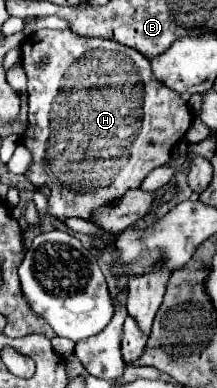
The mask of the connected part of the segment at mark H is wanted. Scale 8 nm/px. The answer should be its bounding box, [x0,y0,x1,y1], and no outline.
[21,29,193,219]

